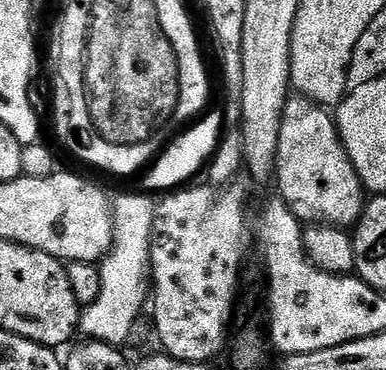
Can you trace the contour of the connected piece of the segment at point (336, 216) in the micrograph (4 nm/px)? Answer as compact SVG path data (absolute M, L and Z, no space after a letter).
M301 95L291 96L284 107L278 140L277 181L286 208L299 222L310 227L349 230L357 226L366 208L367 190L342 146L333 116L323 106Z

